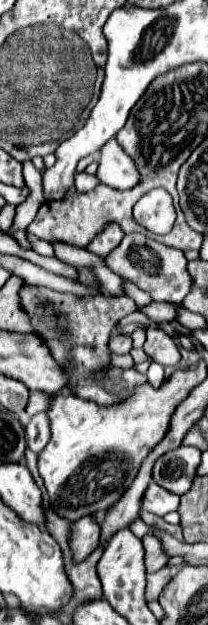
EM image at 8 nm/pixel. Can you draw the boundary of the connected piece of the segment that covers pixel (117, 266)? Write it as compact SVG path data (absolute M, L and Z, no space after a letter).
M126 234L121 243L104 258L104 262L114 274L134 282L140 290L152 294L154 302L182 302L192 286L184 252L150 240L144 234Z

